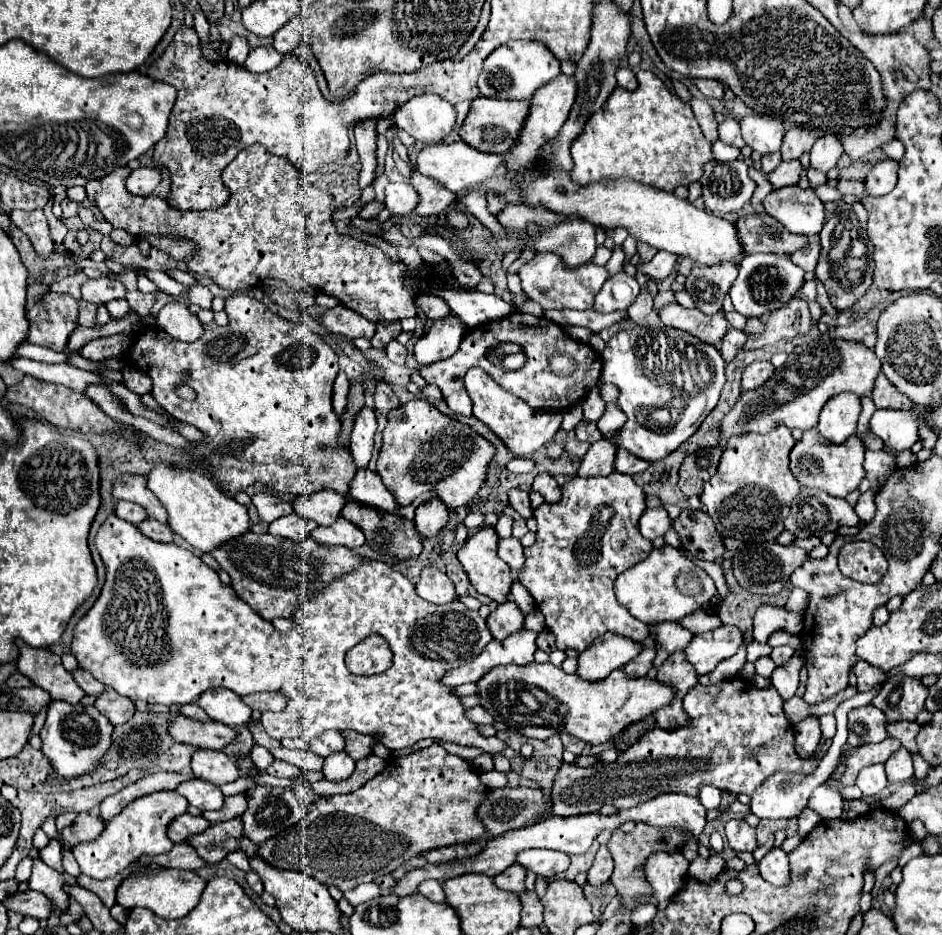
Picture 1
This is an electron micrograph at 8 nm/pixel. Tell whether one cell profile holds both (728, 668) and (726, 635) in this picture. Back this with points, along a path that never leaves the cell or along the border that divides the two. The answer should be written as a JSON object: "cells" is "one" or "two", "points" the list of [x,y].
{"cells":"two","points":[[698,675],[713,672],[720,662],[735,655],[743,643],[743,633]]}

